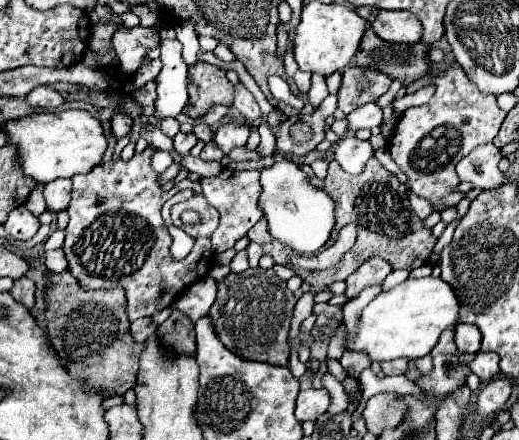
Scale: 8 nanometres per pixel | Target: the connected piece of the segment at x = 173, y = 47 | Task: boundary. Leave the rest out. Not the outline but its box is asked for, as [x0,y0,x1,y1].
[156,26,188,118]

